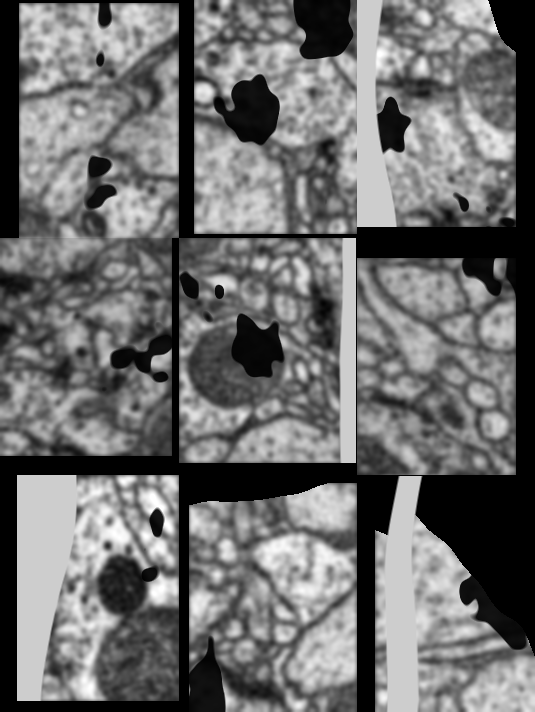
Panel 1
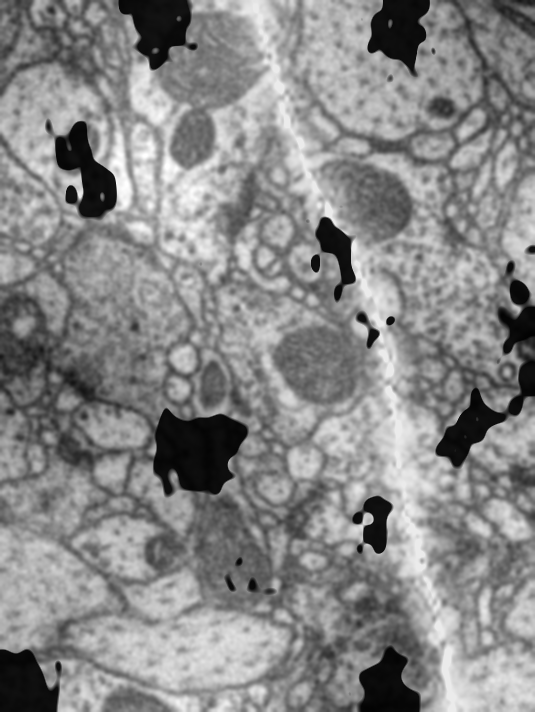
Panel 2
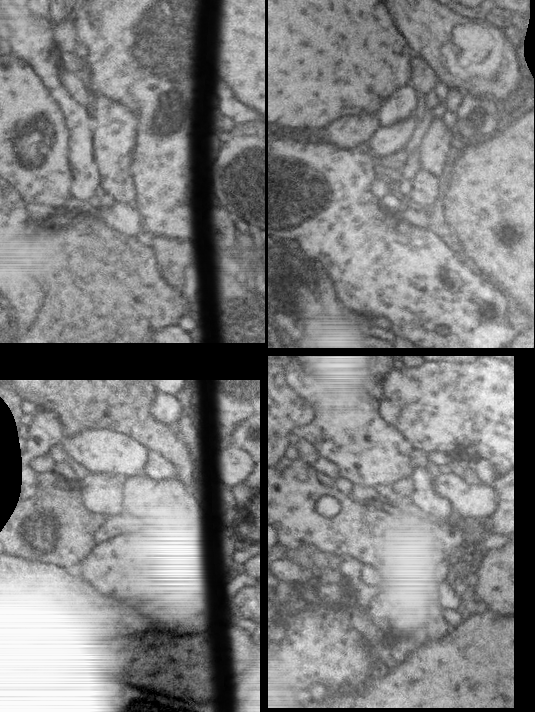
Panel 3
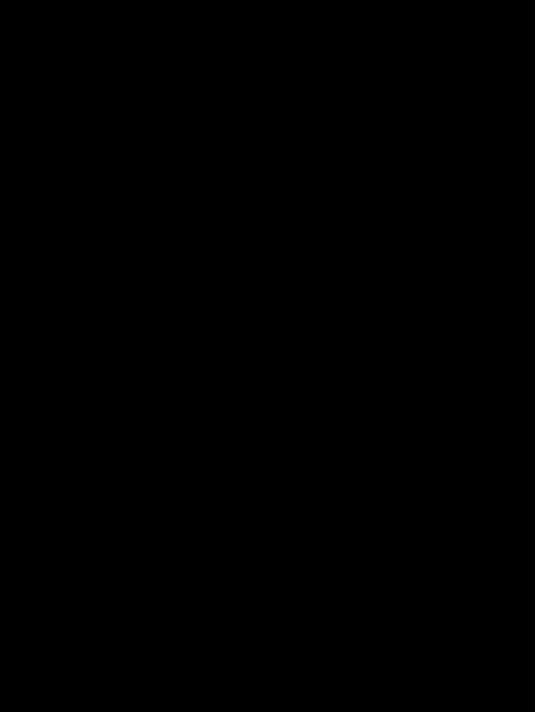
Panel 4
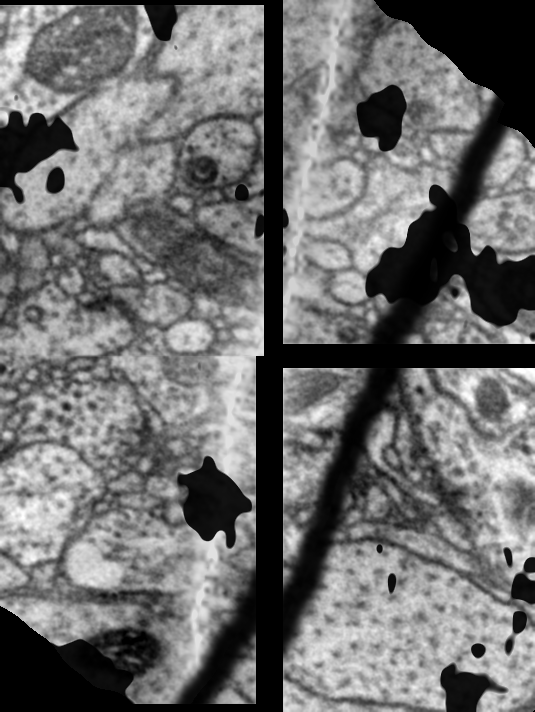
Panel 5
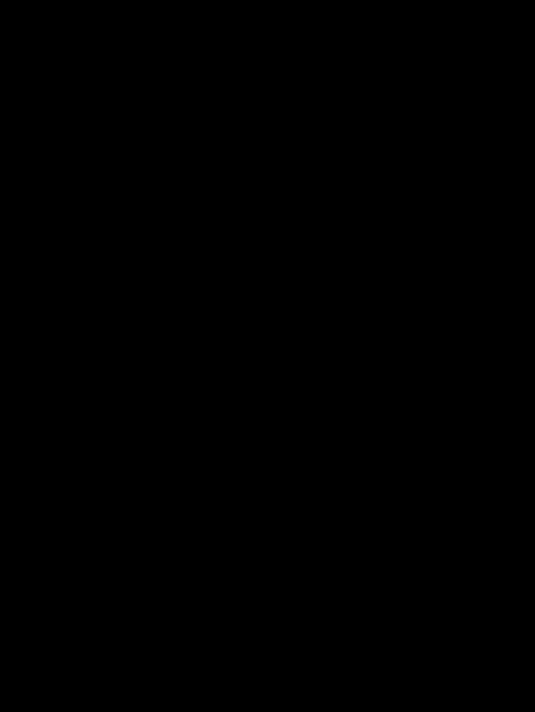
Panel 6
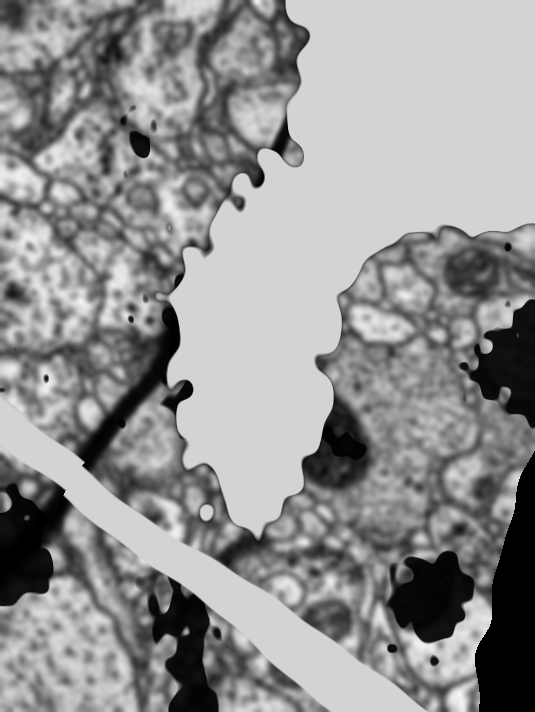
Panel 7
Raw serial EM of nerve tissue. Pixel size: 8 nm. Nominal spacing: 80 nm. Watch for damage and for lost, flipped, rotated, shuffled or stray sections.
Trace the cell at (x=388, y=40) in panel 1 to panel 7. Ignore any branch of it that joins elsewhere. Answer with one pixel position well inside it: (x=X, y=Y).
(x=376, y=325)

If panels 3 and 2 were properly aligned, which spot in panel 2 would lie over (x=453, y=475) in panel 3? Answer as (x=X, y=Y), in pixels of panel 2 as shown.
(x=505, y=500)

